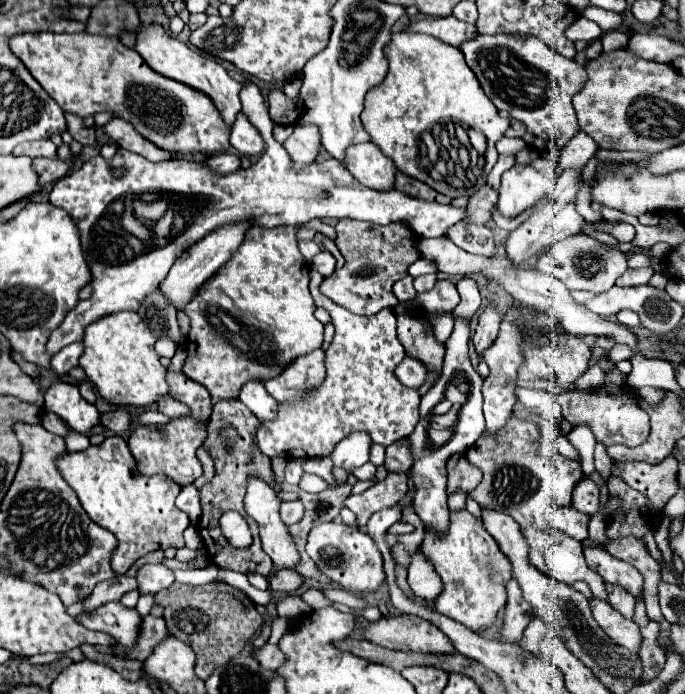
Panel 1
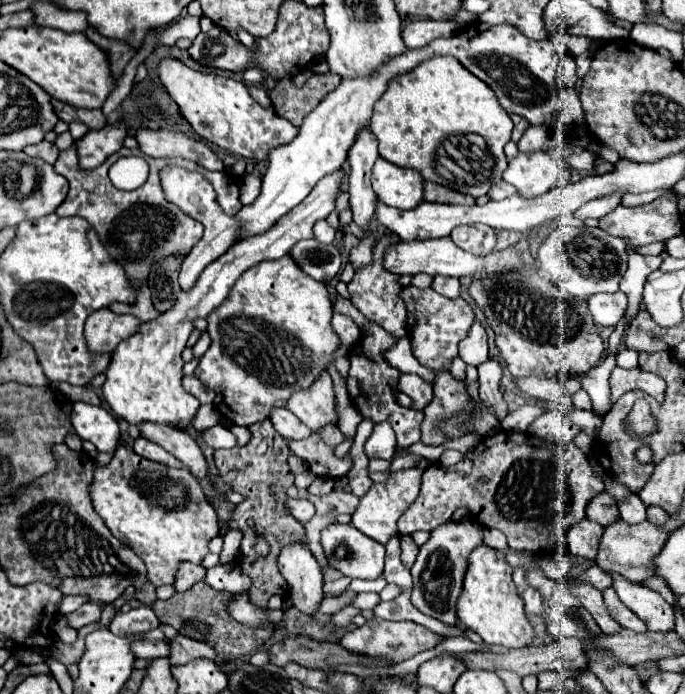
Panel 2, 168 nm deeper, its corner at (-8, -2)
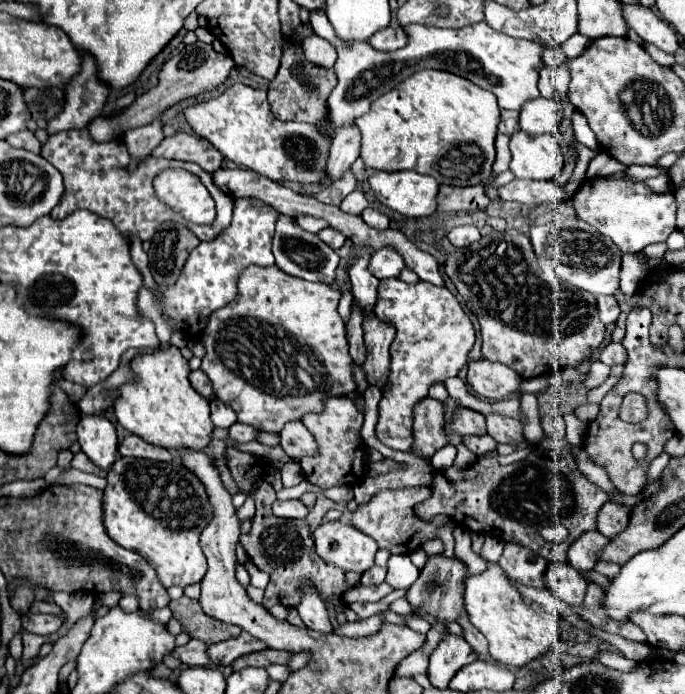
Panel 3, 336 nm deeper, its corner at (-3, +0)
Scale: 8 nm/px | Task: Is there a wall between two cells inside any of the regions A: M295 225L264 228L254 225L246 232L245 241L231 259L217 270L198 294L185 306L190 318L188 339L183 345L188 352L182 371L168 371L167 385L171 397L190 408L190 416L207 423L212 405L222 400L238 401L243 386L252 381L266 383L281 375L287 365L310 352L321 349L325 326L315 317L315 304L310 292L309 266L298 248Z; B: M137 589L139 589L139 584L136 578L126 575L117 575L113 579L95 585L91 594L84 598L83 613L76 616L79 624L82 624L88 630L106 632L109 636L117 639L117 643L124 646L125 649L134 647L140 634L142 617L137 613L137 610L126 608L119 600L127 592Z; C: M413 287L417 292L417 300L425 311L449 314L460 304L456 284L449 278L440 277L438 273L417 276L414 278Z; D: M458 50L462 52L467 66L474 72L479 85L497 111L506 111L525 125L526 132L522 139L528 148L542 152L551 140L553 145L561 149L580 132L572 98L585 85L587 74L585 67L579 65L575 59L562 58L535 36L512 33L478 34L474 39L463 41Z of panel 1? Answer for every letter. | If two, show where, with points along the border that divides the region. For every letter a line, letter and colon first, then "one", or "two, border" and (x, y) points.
A: two, border (182, 370), (188, 377), (200, 383), (206, 389), (212, 404)
B: two, border (118, 601), (113, 600), (103, 603), (90, 612), (83, 613)
C: two, border (439, 276), (429, 289), (417, 293)
D: one

